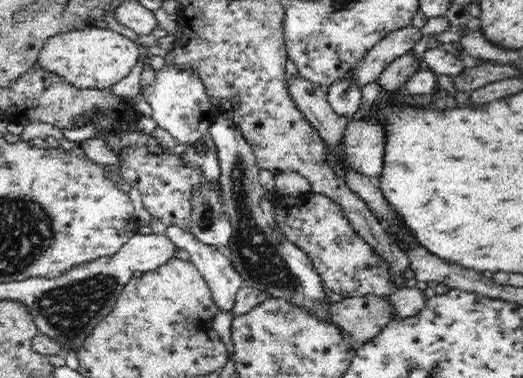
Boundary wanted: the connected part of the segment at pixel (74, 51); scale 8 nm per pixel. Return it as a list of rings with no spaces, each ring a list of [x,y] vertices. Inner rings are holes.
[[[93,25],[49,37],[38,54],[36,67],[77,89],[108,89],[131,73],[131,69],[139,64],[139,55],[140,48],[131,39],[109,28]]]

